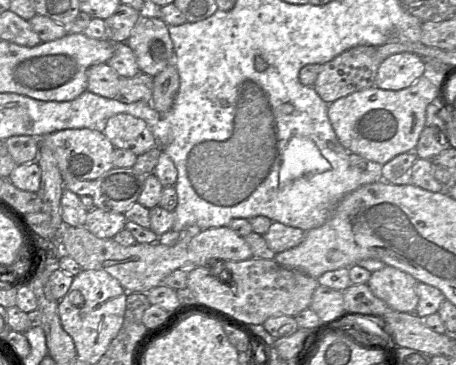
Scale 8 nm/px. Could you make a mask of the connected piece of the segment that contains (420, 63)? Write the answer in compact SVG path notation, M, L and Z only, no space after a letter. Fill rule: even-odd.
M413 53L388 56L379 65L374 87L398 91L414 84L426 69L426 61Z

